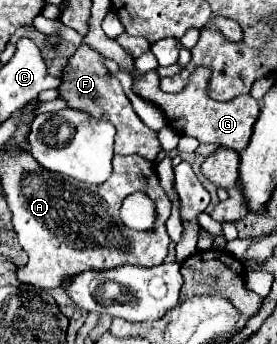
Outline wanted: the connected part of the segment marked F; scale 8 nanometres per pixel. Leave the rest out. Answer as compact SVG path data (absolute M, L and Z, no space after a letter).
M81 45L75 51L75 55L69 59L69 65L67 65L65 73L63 73L63 83L59 87L59 93L67 99L69 107L81 109L81 111L85 111L89 115L105 117L105 119L109 119L115 125L115 129L117 129L115 153L117 155L141 155L147 161L155 161L157 153L161 149L157 133L151 131L137 117L137 113L133 111L133 105L127 99L121 83L117 79L115 79L115 83L109 81L109 71L103 67L101 61L103 61L103 57L97 51L93 51L87 45Z

